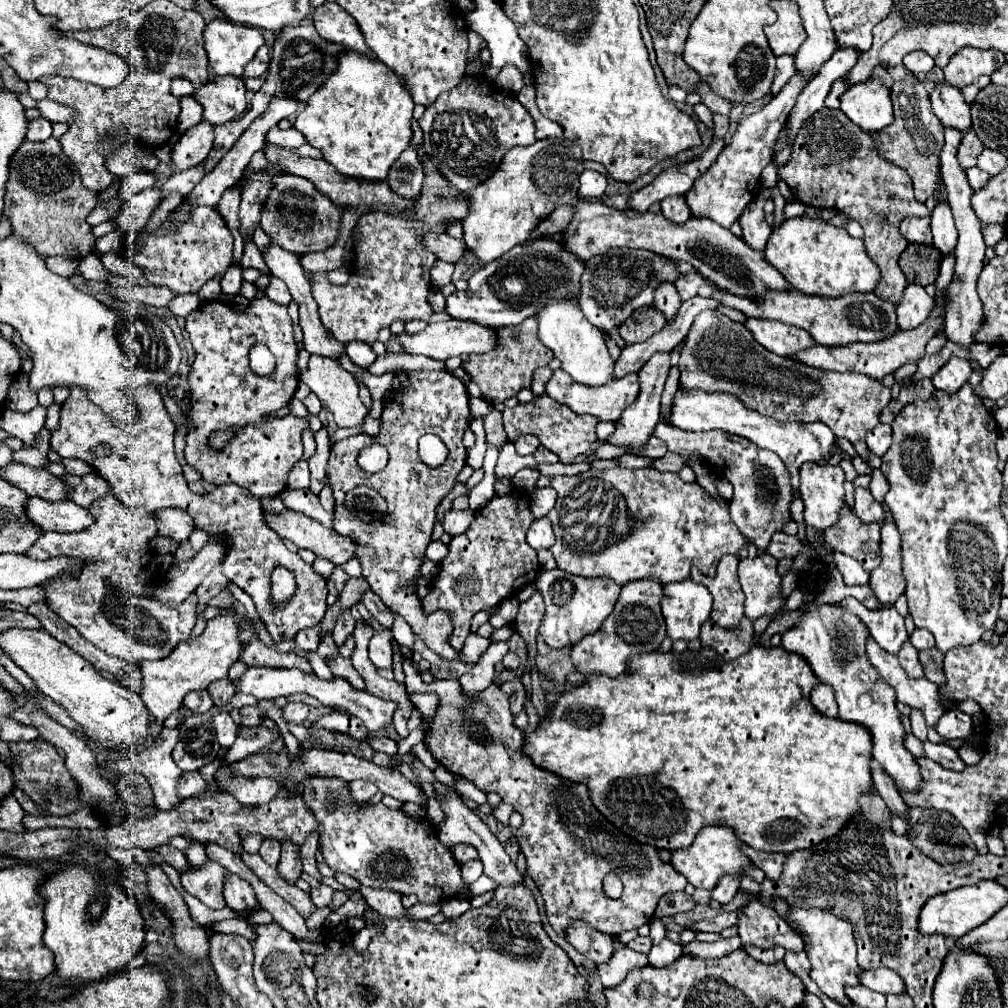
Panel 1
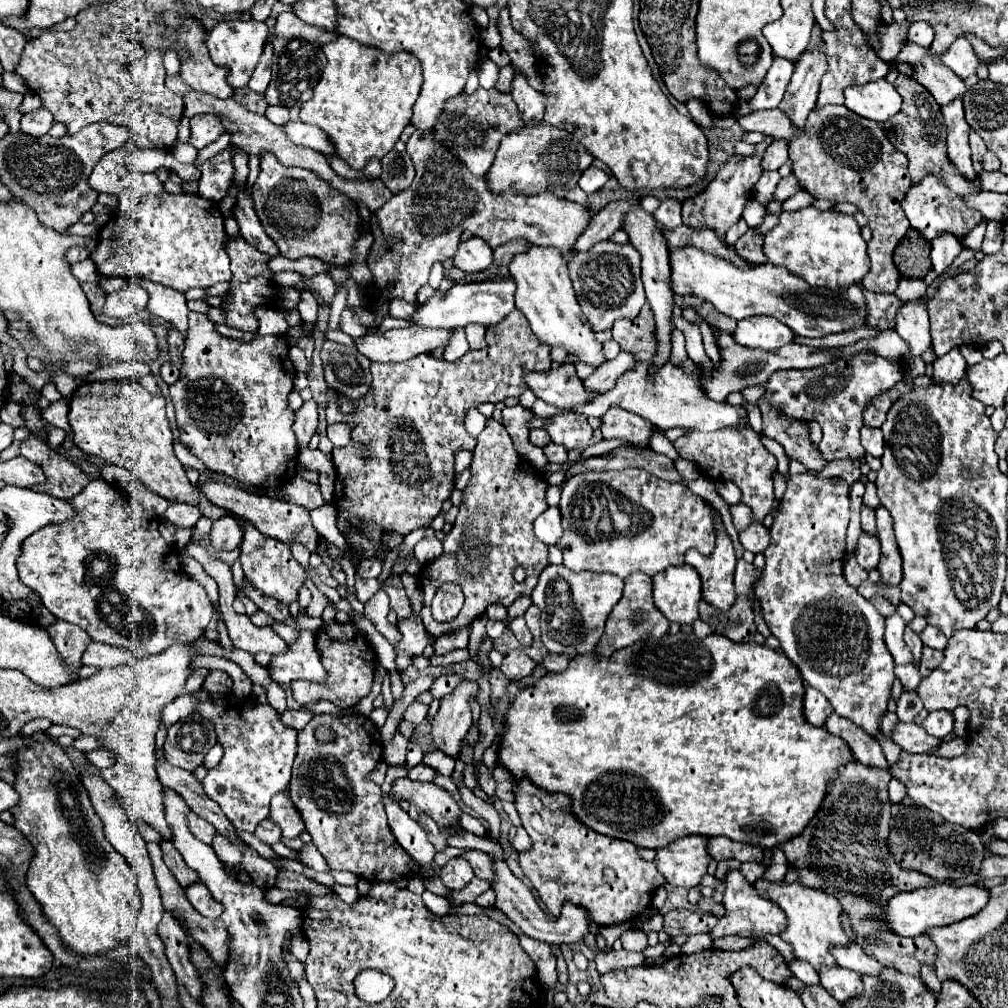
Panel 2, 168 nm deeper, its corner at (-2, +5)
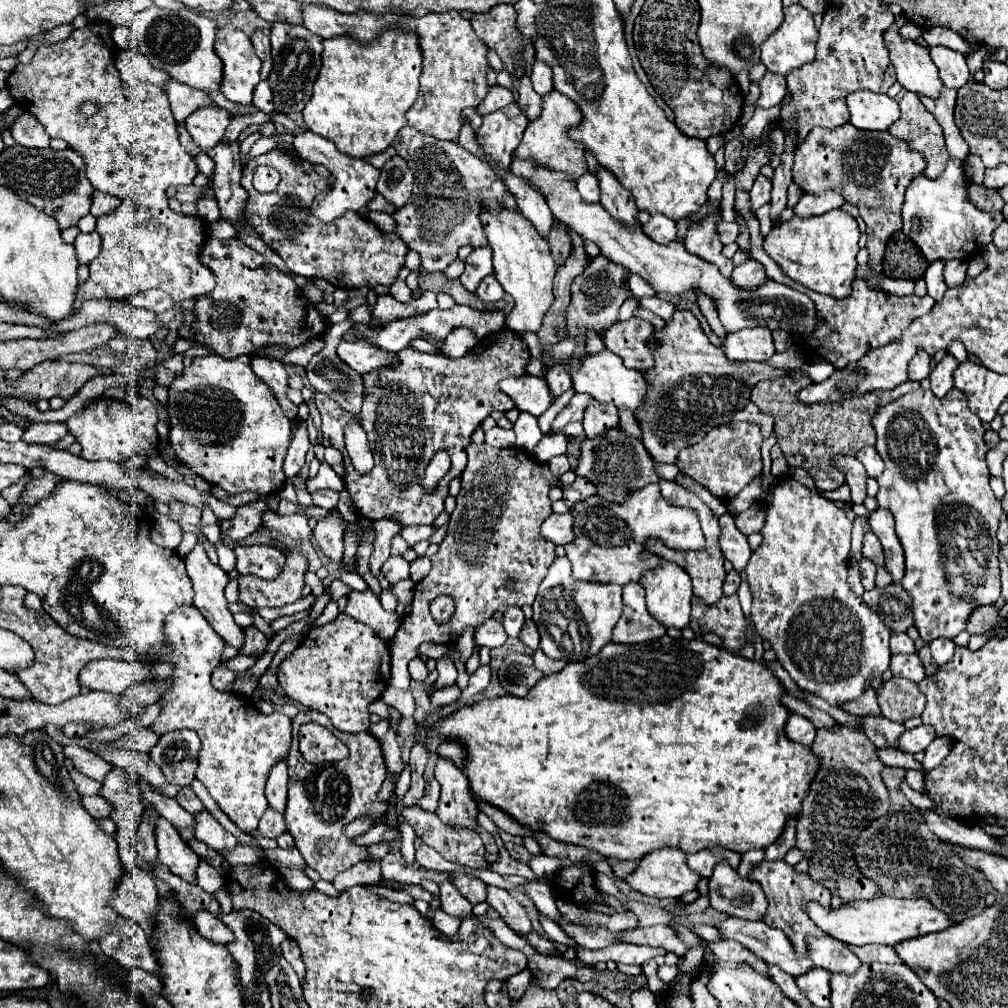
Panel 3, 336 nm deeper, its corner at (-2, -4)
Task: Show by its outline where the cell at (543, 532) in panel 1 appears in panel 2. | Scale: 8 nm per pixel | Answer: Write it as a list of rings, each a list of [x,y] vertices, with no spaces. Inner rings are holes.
[[[548,507],[542,515],[536,517],[534,521],[534,533],[536,537],[546,543],[546,545],[556,545],[556,541],[562,535],[560,527],[560,509],[558,507]]]

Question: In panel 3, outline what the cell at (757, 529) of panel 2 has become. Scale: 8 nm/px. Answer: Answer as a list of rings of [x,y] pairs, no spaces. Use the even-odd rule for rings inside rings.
[[[730,514],[720,516],[720,550],[722,556],[732,562],[734,570],[740,574],[746,568],[746,562],[750,558],[750,546],[746,536],[734,526],[734,518]]]

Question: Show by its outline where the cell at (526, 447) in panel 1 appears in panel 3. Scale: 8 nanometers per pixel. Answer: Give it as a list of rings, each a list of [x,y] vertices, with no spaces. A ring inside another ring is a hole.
[[[552,434],[552,436],[544,436],[532,450],[534,458],[540,460],[540,462],[548,462],[550,458],[554,456],[560,456],[560,454],[566,454],[566,448],[568,448],[568,436],[566,434]]]

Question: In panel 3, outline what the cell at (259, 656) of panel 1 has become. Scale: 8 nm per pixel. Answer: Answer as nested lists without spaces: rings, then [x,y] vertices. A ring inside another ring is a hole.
[[[200,542],[192,548],[192,552],[188,552],[188,554],[184,556],[184,564],[186,564],[186,574],[188,574],[188,578],[192,580],[192,588],[194,588],[194,606],[202,612],[202,616],[210,622],[210,626],[212,626],[230,646],[242,650],[242,646],[244,646],[244,630],[242,630],[240,626],[236,626],[232,614],[230,614],[228,608],[226,608],[228,602],[226,602],[226,598],[224,598],[224,586],[228,584],[228,574],[226,574],[220,566],[216,566],[216,564],[210,562],[210,558],[208,558],[208,554],[206,554],[206,550],[204,550],[204,546],[202,546]]]

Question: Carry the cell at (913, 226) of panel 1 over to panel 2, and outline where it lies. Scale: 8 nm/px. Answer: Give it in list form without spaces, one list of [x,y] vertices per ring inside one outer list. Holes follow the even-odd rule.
[[[926,177],[918,185],[912,185],[912,189],[908,191],[908,195],[902,201],[902,209],[910,221],[910,227],[920,231],[920,235],[924,235],[924,239],[928,239],[928,241],[932,241],[936,235],[940,235],[944,231],[950,231],[960,237],[960,231],[968,233],[982,219],[980,211],[966,207],[958,195],[952,195],[948,191],[948,187],[934,177]]]

